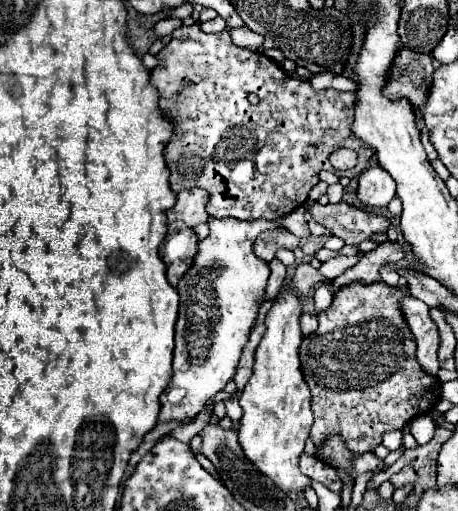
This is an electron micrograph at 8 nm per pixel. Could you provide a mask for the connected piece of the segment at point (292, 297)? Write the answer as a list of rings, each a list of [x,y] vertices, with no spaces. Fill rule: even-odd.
[[[282,290],[266,314],[266,332],[256,348],[254,374],[240,396],[240,406],[244,408],[238,422],[240,446],[246,458],[282,492],[302,492],[312,486],[312,478],[302,474],[298,466],[314,420],[310,410],[310,390],[302,378],[298,360],[298,346],[302,342],[300,314],[302,306],[298,292]]]

